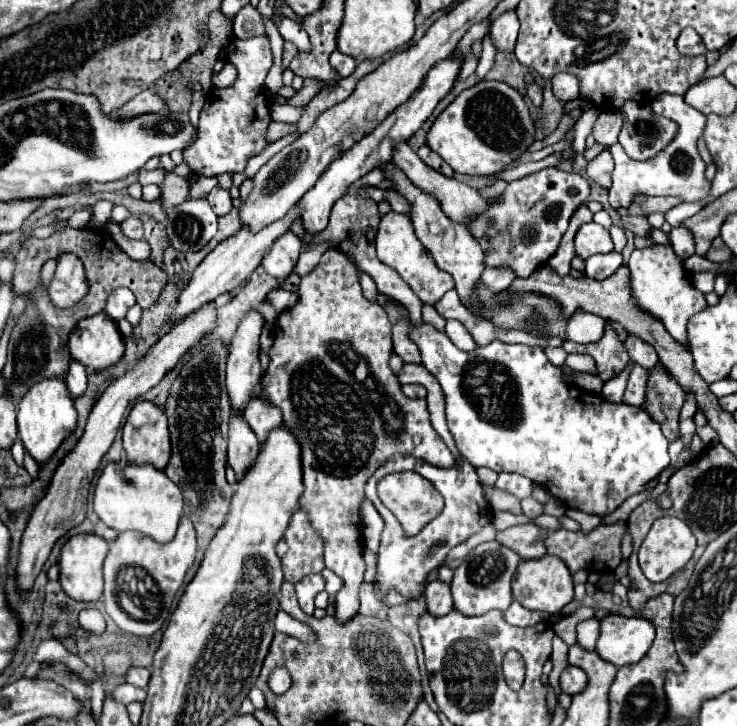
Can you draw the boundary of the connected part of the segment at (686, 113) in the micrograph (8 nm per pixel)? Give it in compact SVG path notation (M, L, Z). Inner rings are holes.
M661 93L653 103L653 113L673 119L679 125L679 131L675 139L653 159L649 161L633 161L627 157L623 147L615 143L609 151L615 159L615 171L613 171L613 187L609 191L609 203L613 209L617 207L629 207L633 193L645 193L645 195L673 195L683 201L703 201L709 195L711 181L705 177L705 163L701 155L697 153L697 139L703 135L707 117L687 105L681 95L673 93Z

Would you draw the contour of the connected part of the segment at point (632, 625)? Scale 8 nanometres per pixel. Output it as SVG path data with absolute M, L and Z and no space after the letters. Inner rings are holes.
M625 617L621 625L601 625L595 651L609 663L621 667L637 663L655 639L655 625L647 617Z

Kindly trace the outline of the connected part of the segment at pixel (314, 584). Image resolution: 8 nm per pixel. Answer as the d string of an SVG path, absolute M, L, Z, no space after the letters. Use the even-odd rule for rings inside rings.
M305 575L305 579L297 581L295 583L295 589L297 589L297 599L299 599L299 605L301 609L307 613L307 615L313 615L313 599L315 595L325 587L325 579L321 575Z

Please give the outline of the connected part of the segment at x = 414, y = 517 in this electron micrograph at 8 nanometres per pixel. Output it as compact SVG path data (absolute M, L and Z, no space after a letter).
M415 471L393 473L381 479L377 489L385 507L393 511L409 535L435 519L443 507L441 495Z

